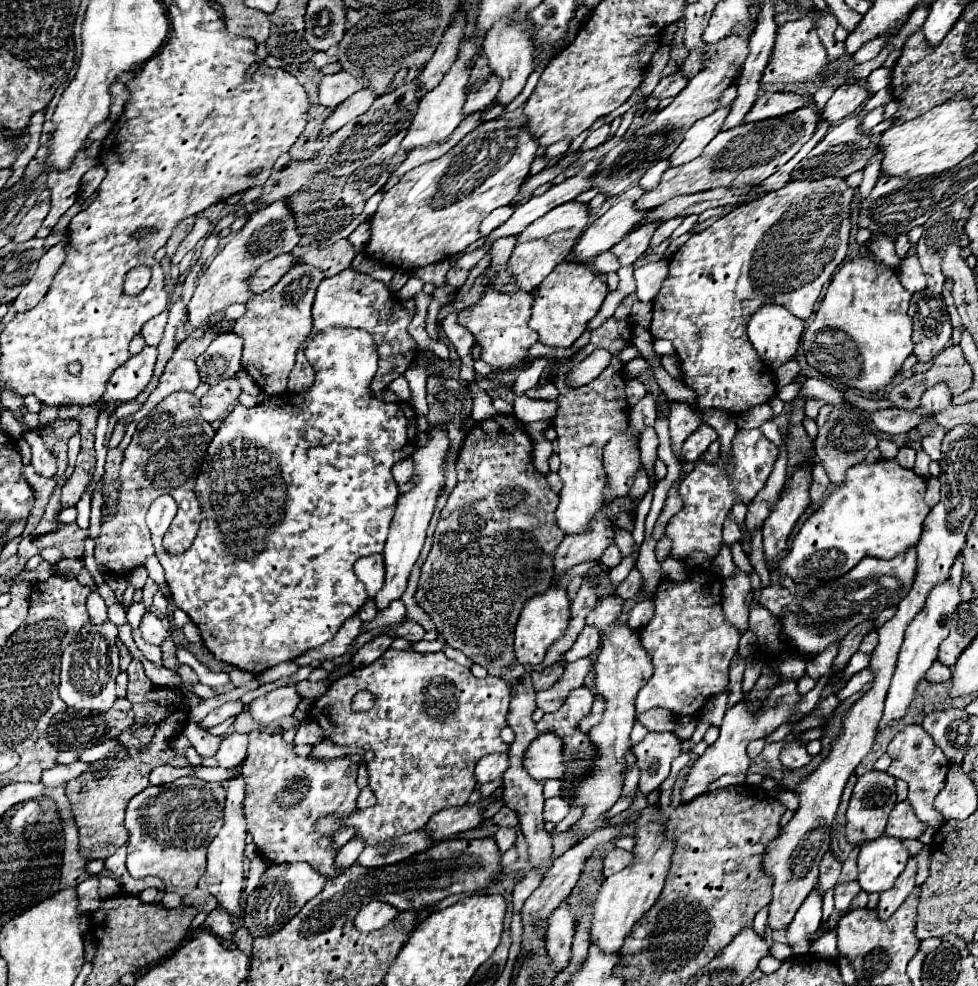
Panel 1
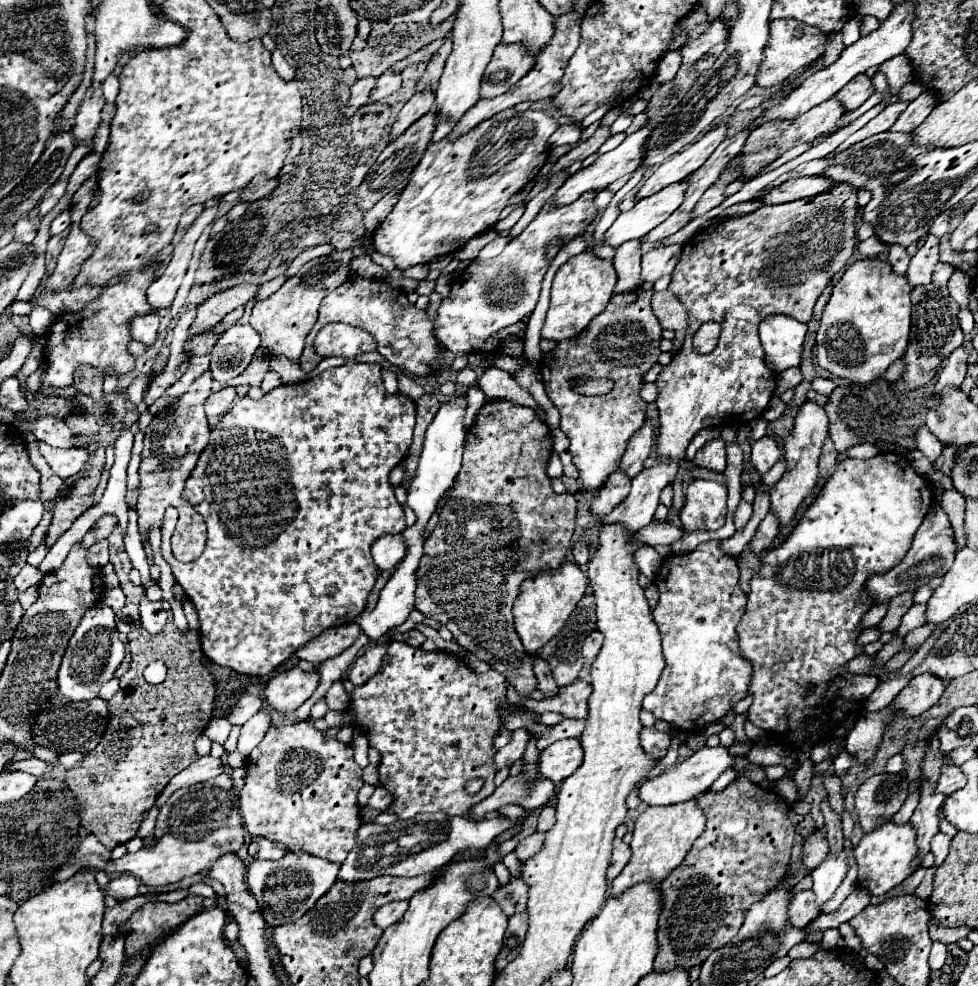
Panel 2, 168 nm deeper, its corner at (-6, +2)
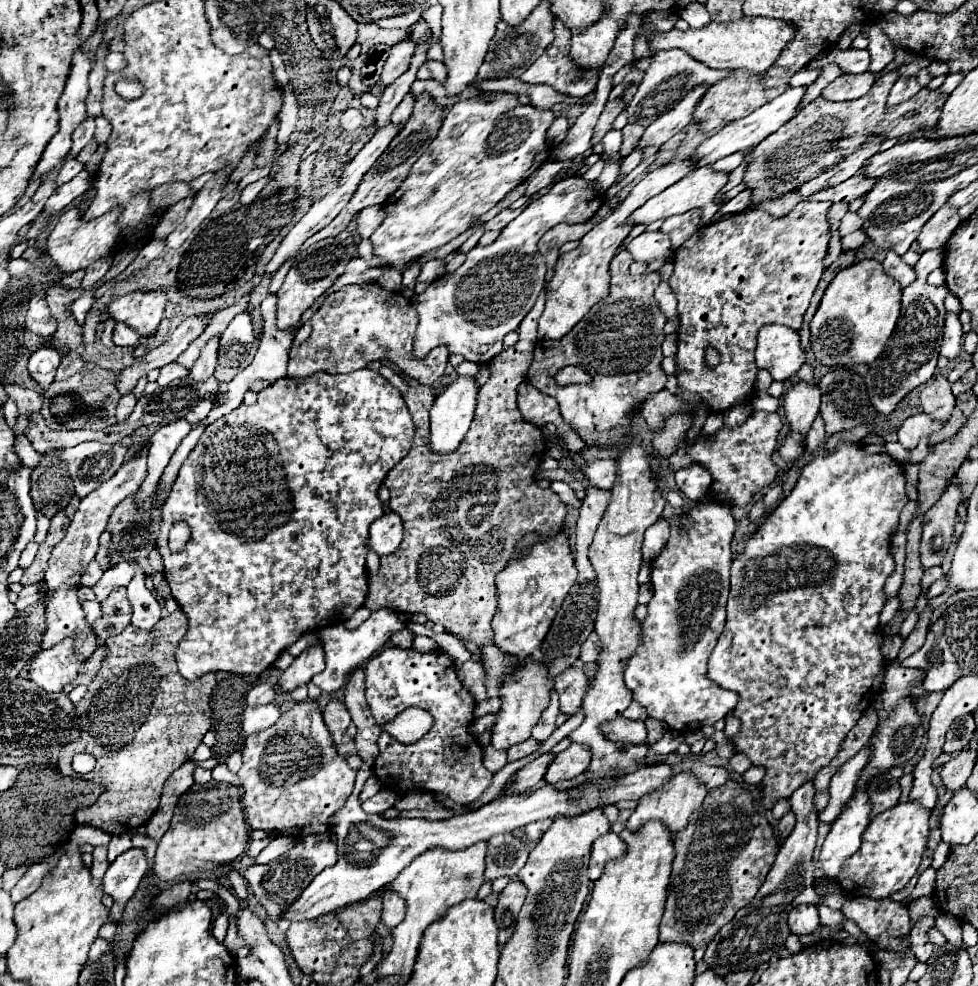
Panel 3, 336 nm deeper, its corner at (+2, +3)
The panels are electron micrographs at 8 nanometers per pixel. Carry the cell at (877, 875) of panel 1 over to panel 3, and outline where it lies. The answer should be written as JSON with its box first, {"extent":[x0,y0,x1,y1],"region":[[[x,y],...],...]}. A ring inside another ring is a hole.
{"extent":[839,802,929,898],"region":[[[917,802],[897,804],[881,814],[877,814],[863,832],[863,844],[853,854],[845,868],[841,870],[839,884],[847,894],[863,894],[869,898],[887,898],[889,894],[905,888],[905,884],[915,876],[929,832],[929,812]]]}

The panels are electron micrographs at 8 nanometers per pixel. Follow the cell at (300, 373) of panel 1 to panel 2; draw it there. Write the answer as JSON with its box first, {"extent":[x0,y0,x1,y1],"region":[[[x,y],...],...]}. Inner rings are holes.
{"extent":[299,275,443,377],"region":[[[351,275],[341,287],[331,291],[319,307],[319,319],[315,327],[311,329],[303,355],[299,357],[301,369],[305,373],[311,373],[323,357],[317,357],[313,349],[313,339],[315,335],[327,325],[327,323],[347,323],[353,327],[359,327],[367,333],[373,335],[377,343],[377,351],[395,367],[407,369],[417,377],[427,377],[427,375],[441,375],[443,371],[443,349],[439,341],[433,335],[433,323],[429,321],[425,311],[419,311],[415,305],[407,301],[407,295],[403,291],[393,289],[385,279],[363,279],[357,275]]]}

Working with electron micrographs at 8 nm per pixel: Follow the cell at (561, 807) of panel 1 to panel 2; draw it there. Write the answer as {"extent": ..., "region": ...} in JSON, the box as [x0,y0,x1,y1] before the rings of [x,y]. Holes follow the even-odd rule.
{"extent":[537,805,555,831],"region":[[[547,805],[541,815],[539,815],[539,823],[537,823],[537,831],[549,831],[555,825],[555,807]]]}

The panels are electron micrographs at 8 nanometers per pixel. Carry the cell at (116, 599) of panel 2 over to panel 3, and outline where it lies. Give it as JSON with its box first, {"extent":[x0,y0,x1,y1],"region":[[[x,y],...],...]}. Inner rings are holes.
{"extent":[93,562,134,602],"region":[[[121,562],[117,566],[105,570],[101,576],[101,580],[93,586],[93,592],[97,596],[97,602],[107,600],[107,596],[111,594],[113,588],[118,586],[126,587],[132,580],[134,574],[133,568],[127,562]]]}

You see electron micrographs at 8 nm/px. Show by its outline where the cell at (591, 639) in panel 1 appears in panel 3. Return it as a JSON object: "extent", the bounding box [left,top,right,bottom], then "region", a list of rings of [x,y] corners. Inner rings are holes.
{"extent":[579,632,599,662],"region":[[[591,632],[589,638],[581,644],[581,654],[579,654],[579,658],[581,658],[583,662],[593,662],[593,660],[597,660],[597,652],[599,652],[597,634]]]}

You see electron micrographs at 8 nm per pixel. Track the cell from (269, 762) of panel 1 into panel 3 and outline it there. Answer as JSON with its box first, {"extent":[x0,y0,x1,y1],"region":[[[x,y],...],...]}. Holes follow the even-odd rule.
{"extent":[237,700,357,838],"region":[[[305,700],[295,704],[287,714],[283,714],[269,730],[245,738],[243,746],[243,766],[237,772],[243,788],[243,812],[251,830],[265,830],[277,836],[305,838],[313,834],[329,832],[329,818],[345,806],[353,792],[357,772],[349,768],[345,758],[337,752],[325,722],[321,720],[321,710],[317,704]]]}

